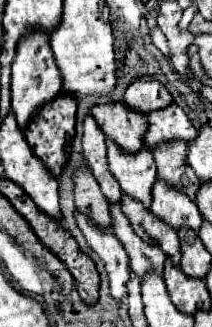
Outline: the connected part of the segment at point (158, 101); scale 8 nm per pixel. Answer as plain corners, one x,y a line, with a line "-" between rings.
140,77
140,79
134,79
128,83
124,101
138,113
148,113
148,111
164,109
166,105
170,105
172,95
160,81
156,81
152,77

